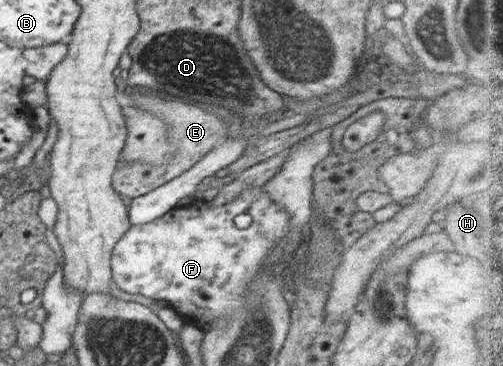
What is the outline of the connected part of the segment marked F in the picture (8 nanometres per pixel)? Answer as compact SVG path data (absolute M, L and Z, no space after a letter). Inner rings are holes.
M262 186L243 189L240 196L219 206L196 198L190 205L174 207L150 223L131 225L116 242L111 253L112 279L123 292L169 302L169 307L184 321L189 319L202 330L208 331L220 317L226 315L230 319L238 309L244 307L242 298L246 296L251 279L265 268L270 271L269 277L274 276L274 271L270 269L272 261L269 261L269 255L283 241L283 237L287 237L290 224L287 209L272 201ZM242 213L252 216L252 223L248 228L240 229L234 224L234 217Z

